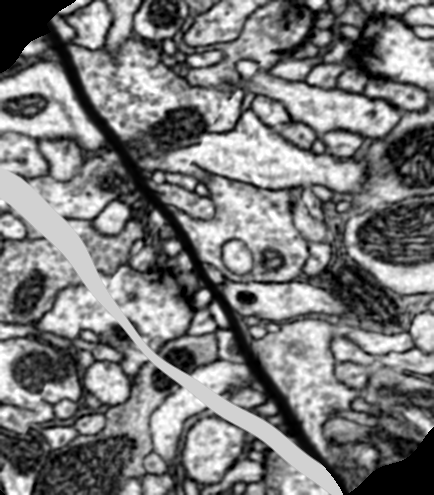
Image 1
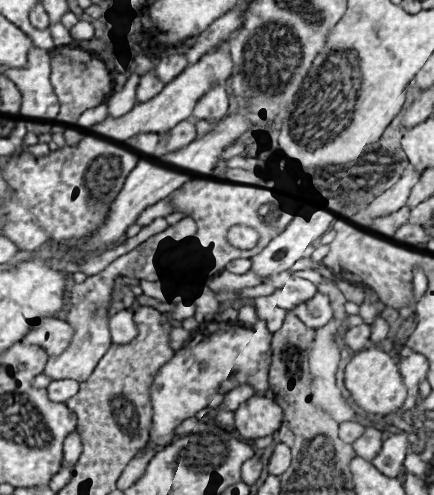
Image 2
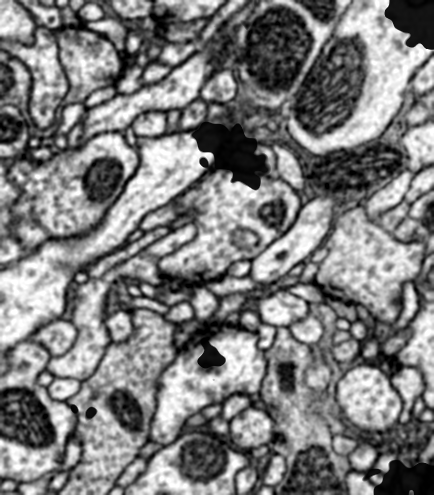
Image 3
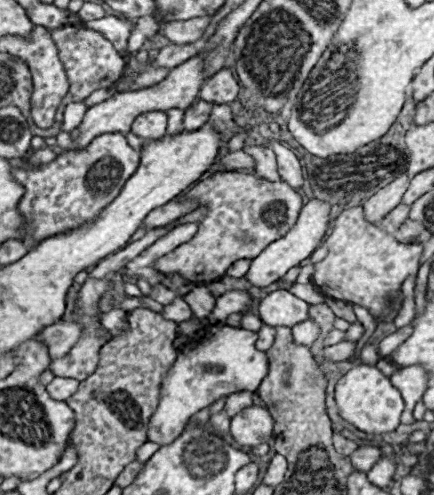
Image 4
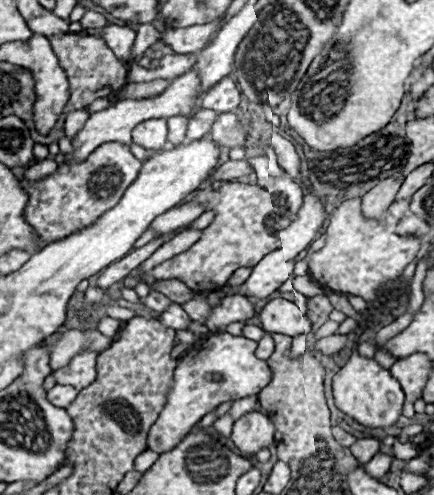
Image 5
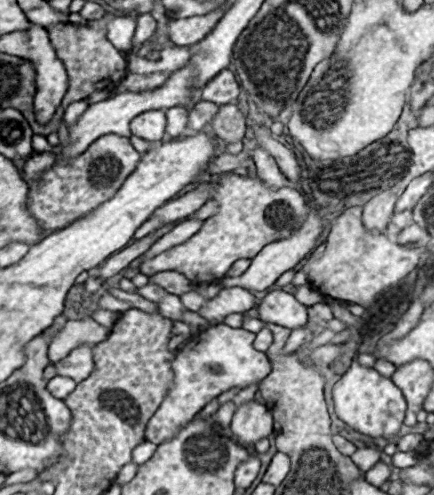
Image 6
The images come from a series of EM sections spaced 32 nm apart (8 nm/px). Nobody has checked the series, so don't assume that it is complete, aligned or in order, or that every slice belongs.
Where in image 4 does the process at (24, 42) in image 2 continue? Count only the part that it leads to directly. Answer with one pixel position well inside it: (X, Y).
(0, 15)

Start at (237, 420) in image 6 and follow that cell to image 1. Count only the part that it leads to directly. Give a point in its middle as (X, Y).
(107, 383)

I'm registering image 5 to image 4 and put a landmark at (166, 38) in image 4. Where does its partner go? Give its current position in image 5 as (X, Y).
(167, 46)

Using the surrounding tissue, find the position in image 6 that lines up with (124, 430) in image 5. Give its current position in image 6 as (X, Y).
(123, 422)

